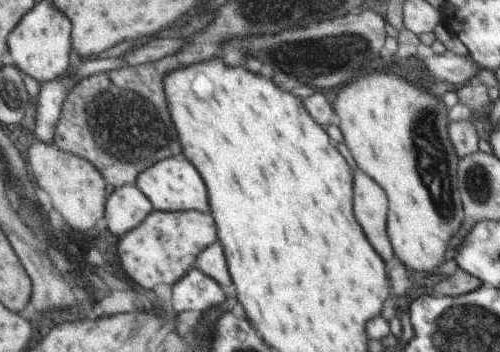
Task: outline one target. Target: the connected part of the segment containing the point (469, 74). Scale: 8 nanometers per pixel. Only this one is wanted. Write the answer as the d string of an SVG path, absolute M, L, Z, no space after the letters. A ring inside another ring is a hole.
M452 54L434 55L431 58L422 58L424 65L434 78L446 80L459 87L474 80L479 80L477 74L482 70L470 56Z

